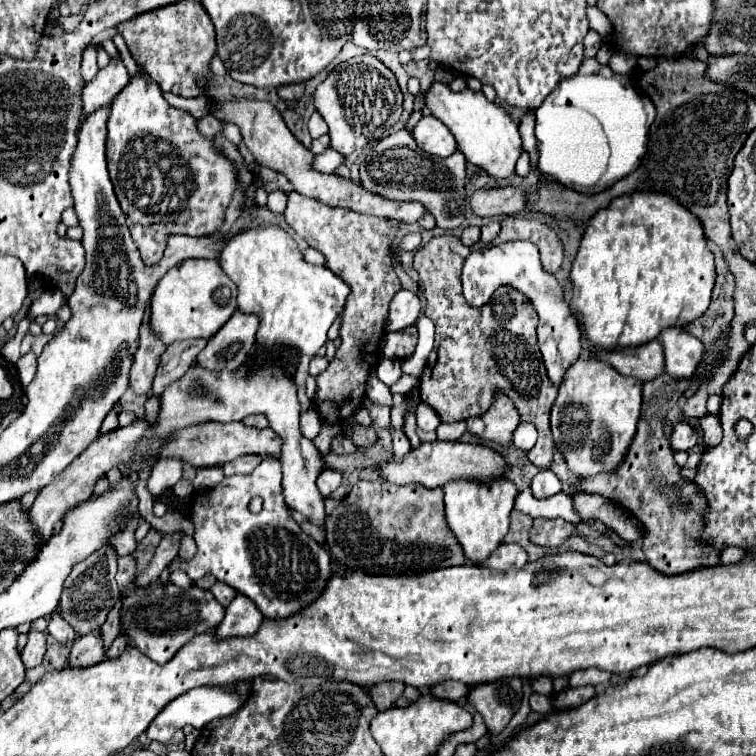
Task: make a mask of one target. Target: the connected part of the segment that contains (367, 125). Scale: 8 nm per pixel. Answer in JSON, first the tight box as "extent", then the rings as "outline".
{"extent":[314,55,402,157],"outline":[[[362,55],[336,65],[314,91],[314,107],[330,127],[330,147],[348,157],[370,141],[388,135],[388,129],[400,121],[402,93],[394,73],[376,57]]]}

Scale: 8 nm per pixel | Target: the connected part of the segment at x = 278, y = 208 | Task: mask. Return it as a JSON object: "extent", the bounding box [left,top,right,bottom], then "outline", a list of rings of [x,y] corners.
{"extent":[266,191,286,213],"outline":[[[274,191],[268,195],[268,205],[266,205],[272,213],[284,213],[286,209],[286,195],[282,191]]]}

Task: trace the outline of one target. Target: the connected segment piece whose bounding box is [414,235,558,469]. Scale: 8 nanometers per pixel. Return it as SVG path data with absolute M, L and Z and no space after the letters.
M442 235L442 237L430 239L430 241L428 241L422 249L418 249L416 255L414 255L414 269L420 273L420 281L422 281L422 285L424 285L424 295L426 295L426 309L424 309L424 313L436 323L436 341L434 341L436 363L434 363L434 367L430 365L430 373L422 373L422 377L420 377L420 397L422 397L422 401L424 401L426 405L430 405L430 407L440 415L440 419L442 419L444 423L454 423L454 421L464 421L464 419L470 419L470 417L480 417L480 415L484 415L484 413L490 409L490 405L494 403L496 391L504 393L506 397L510 397L510 399L514 401L514 405L516 405L516 409L518 409L522 421L528 421L528 423L536 425L536 429L538 429L538 441L536 441L536 445L532 447L532 451L528 453L528 459L530 459L538 469L550 469L550 465L552 465L552 455L554 455L554 441L552 441L552 433L550 433L550 409L552 409L552 405L554 405L554 401L556 401L558 387L552 385L552 381L548 379L548 373L546 373L546 369L544 369L544 361L540 359L540 349L538 349L538 341L536 341L538 315L536 315L534 307L530 305L530 301L528 301L522 293L518 293L516 289L496 291L496 297L492 297L492 301L490 301L488 305L484 305L484 307L472 307L472 305L468 305L468 303L464 301L460 273L462 273L464 259L466 259L468 253L472 253L472 249L476 249L476 247L478 247L478 245L474 245L474 247L462 245L460 239L454 237L454 235Z

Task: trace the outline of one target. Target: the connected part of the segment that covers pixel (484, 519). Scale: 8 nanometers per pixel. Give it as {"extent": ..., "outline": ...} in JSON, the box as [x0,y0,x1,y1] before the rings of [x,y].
{"extent":[444,477,516,565],"outline":[[[506,477],[504,481],[496,481],[496,485],[476,485],[476,481],[448,481],[448,485],[444,485],[448,527],[456,535],[470,563],[478,565],[502,543],[510,527],[510,511],[516,495],[516,485]]]}

